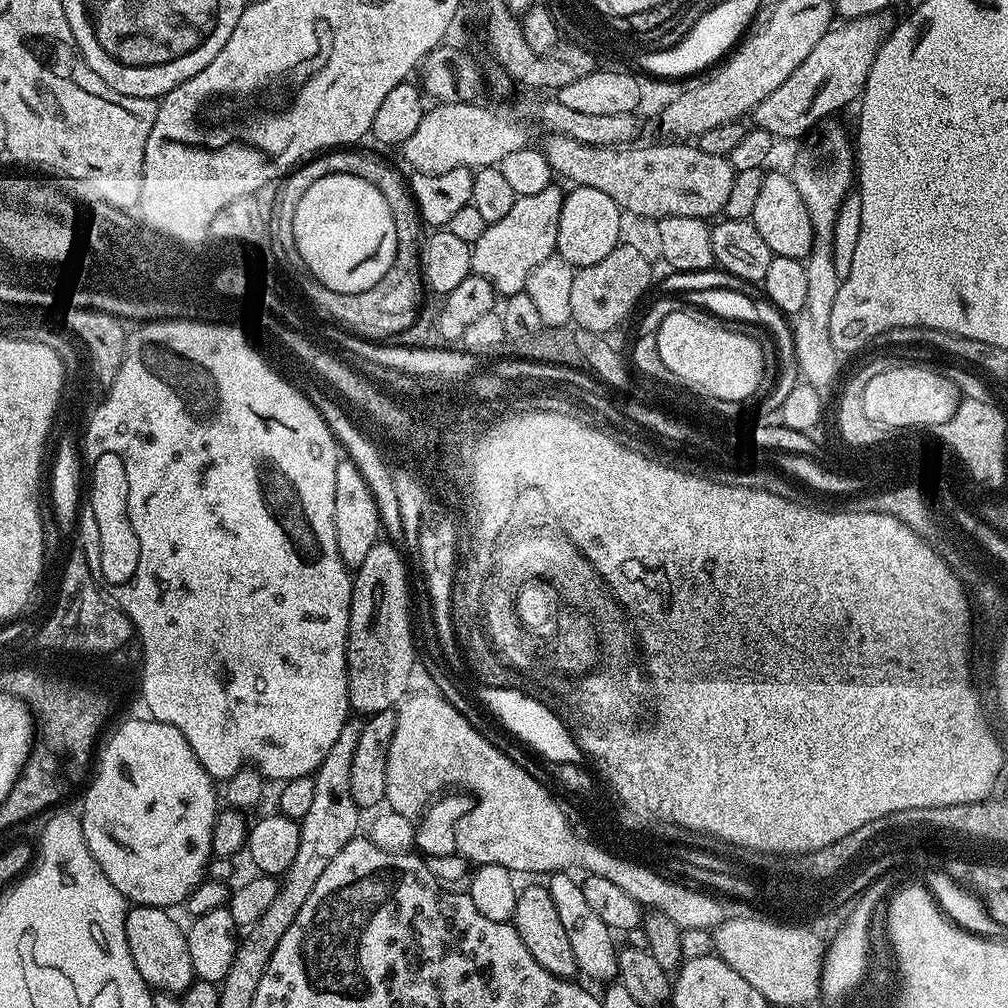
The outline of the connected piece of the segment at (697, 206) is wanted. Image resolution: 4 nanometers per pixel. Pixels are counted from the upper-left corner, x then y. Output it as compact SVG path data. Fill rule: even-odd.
M548 134L543 137L542 155L544 159L550 162L553 173L557 177L565 176L569 180L569 185L579 186L581 188L593 188L594 190L602 190L602 194L607 194L609 198L614 198L614 202L620 207L621 213L632 216L645 216L649 222L661 220L664 216L681 216L682 218L698 218L699 220L708 220L716 218L723 213L726 204L726 198L730 198L730 190L736 181L736 169L732 167L727 156L715 156L714 154L706 154L701 148L696 147L692 142L668 142L672 144L644 144L641 148L632 148L636 146L613 146L611 148L599 148L598 146L590 146L578 142L569 136L560 136L557 134Z

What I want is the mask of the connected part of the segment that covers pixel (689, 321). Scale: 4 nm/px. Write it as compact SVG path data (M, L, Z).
M692 310L670 314L655 334L661 358L673 372L675 379L685 380L686 383L701 388L700 392L705 397L748 402L759 390L760 384L765 383L763 354L755 335L746 337L744 334L710 326L707 322L702 322Z

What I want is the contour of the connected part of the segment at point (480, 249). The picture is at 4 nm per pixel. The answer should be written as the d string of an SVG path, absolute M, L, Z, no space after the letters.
M553 186L538 194L518 196L514 207L499 222L489 224L482 238L472 245L473 273L489 280L501 297L525 291L531 271L556 252L558 214L562 214L565 195L565 189Z

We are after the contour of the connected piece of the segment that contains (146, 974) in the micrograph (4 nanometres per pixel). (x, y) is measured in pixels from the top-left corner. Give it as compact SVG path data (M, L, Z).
M145 904L129 907L126 914L126 942L130 946L130 958L138 966L138 974L153 990L182 994L196 979L194 962L190 962L190 946L185 929L180 928L171 911L151 908Z

